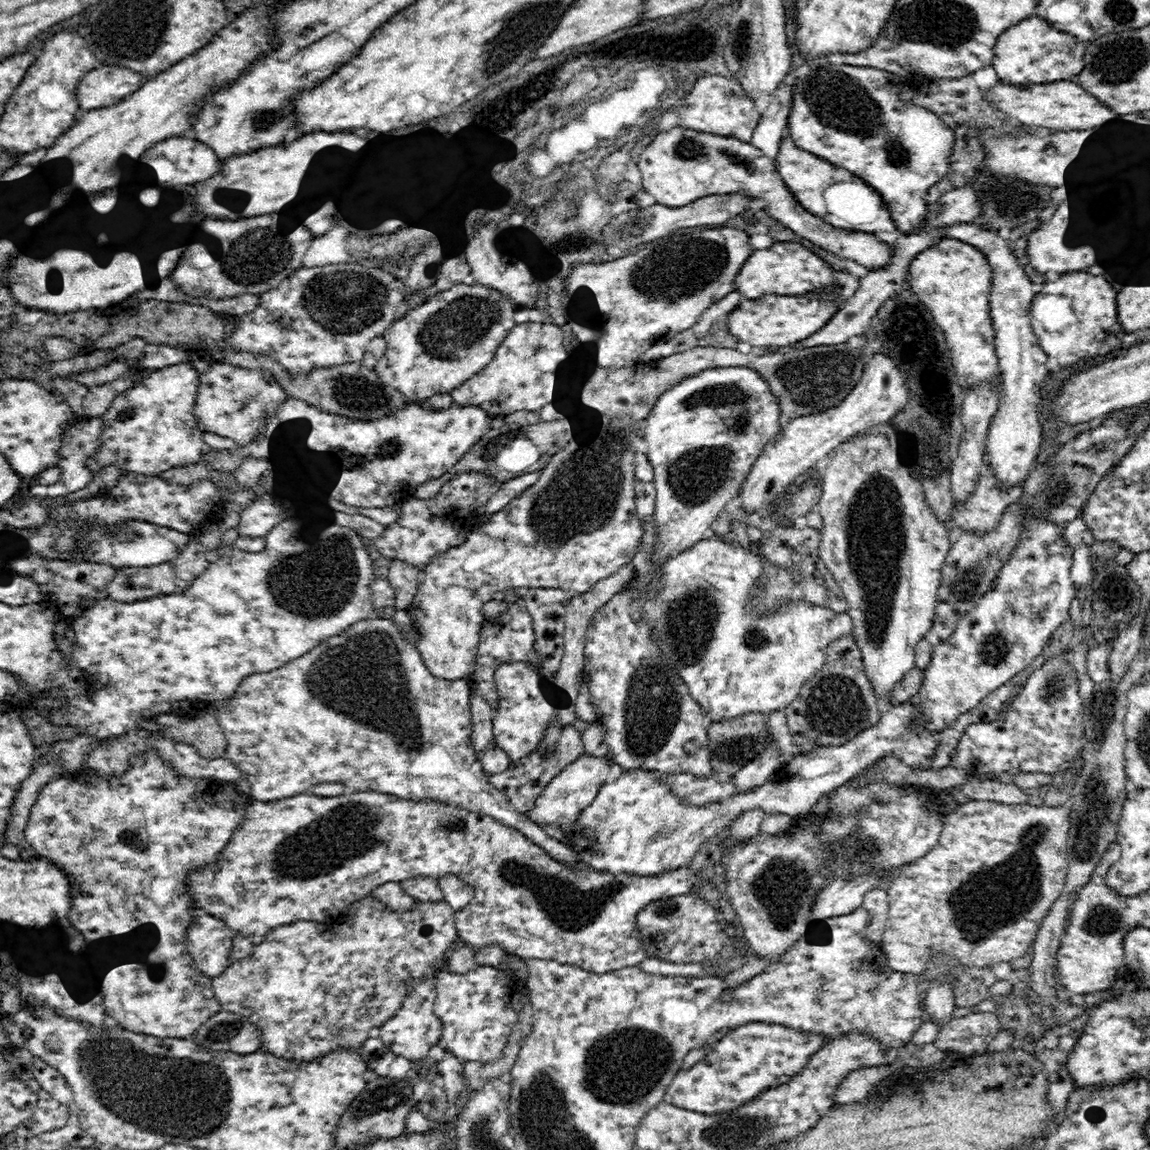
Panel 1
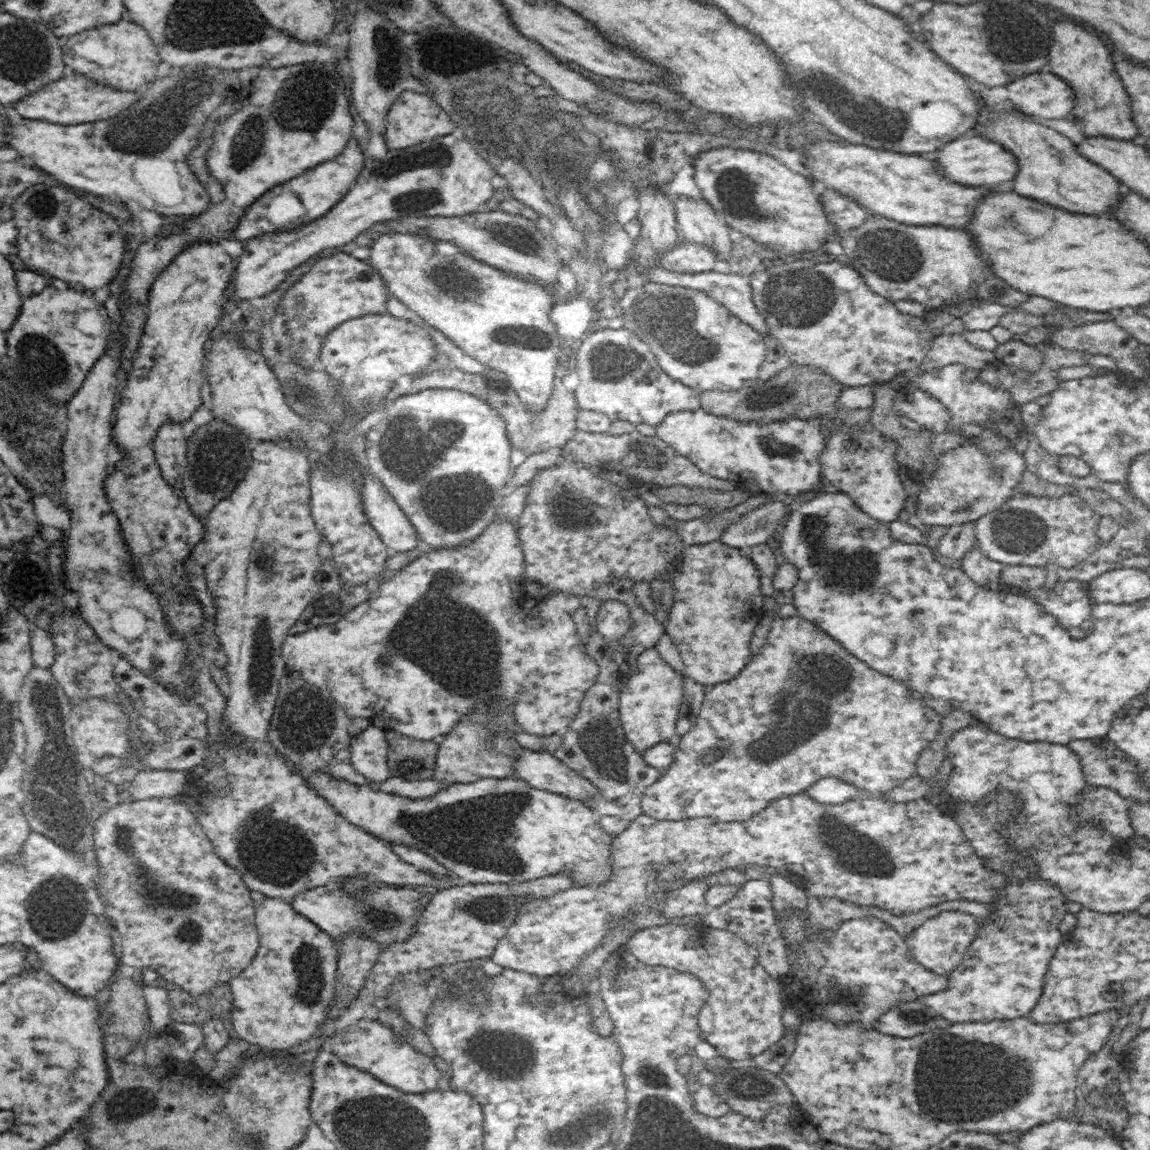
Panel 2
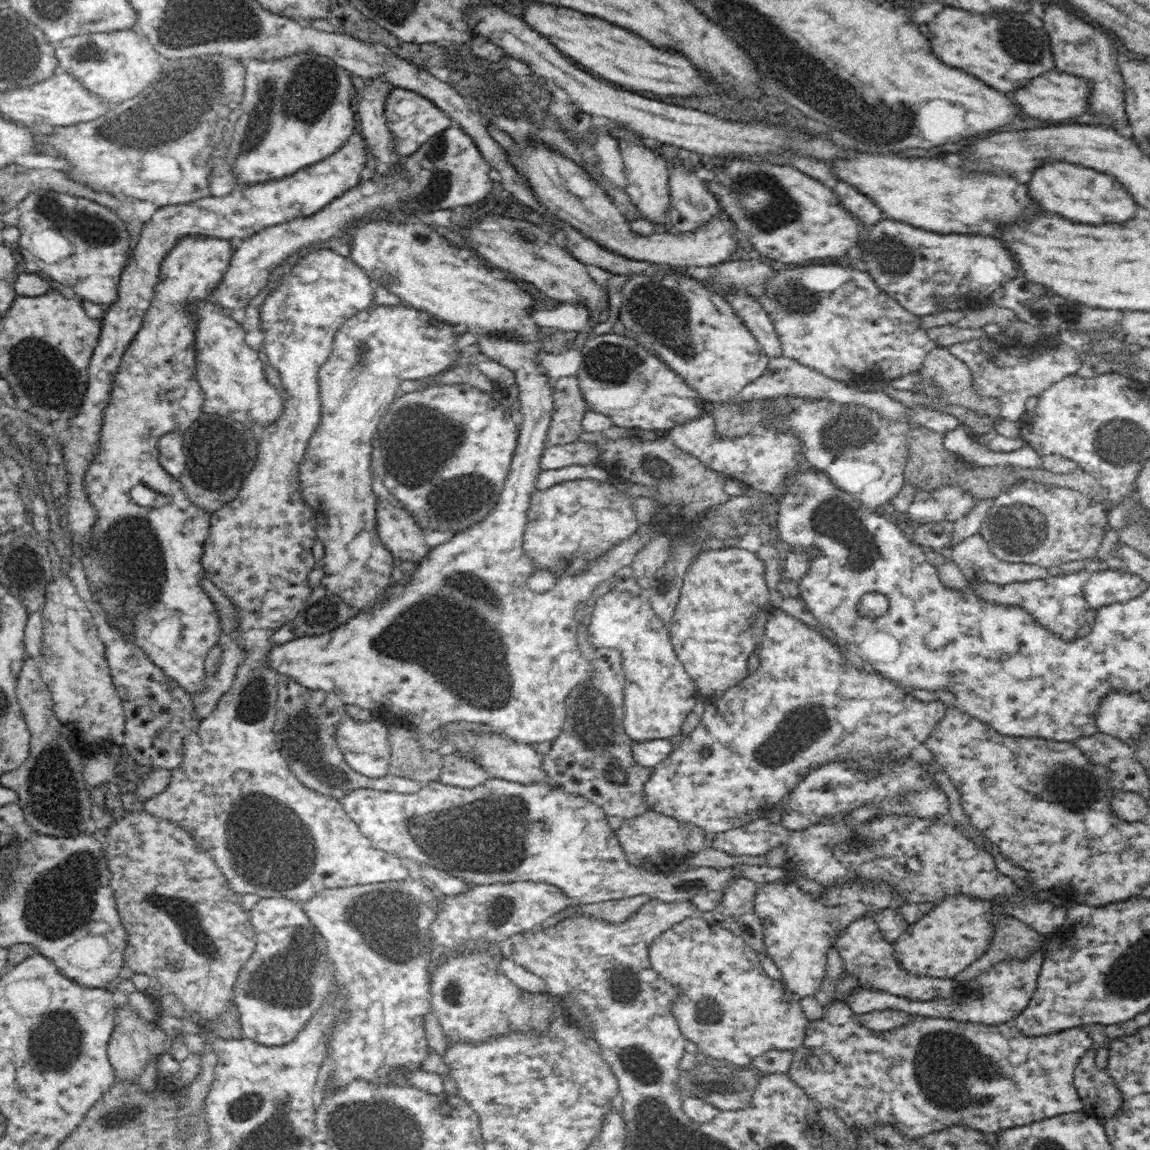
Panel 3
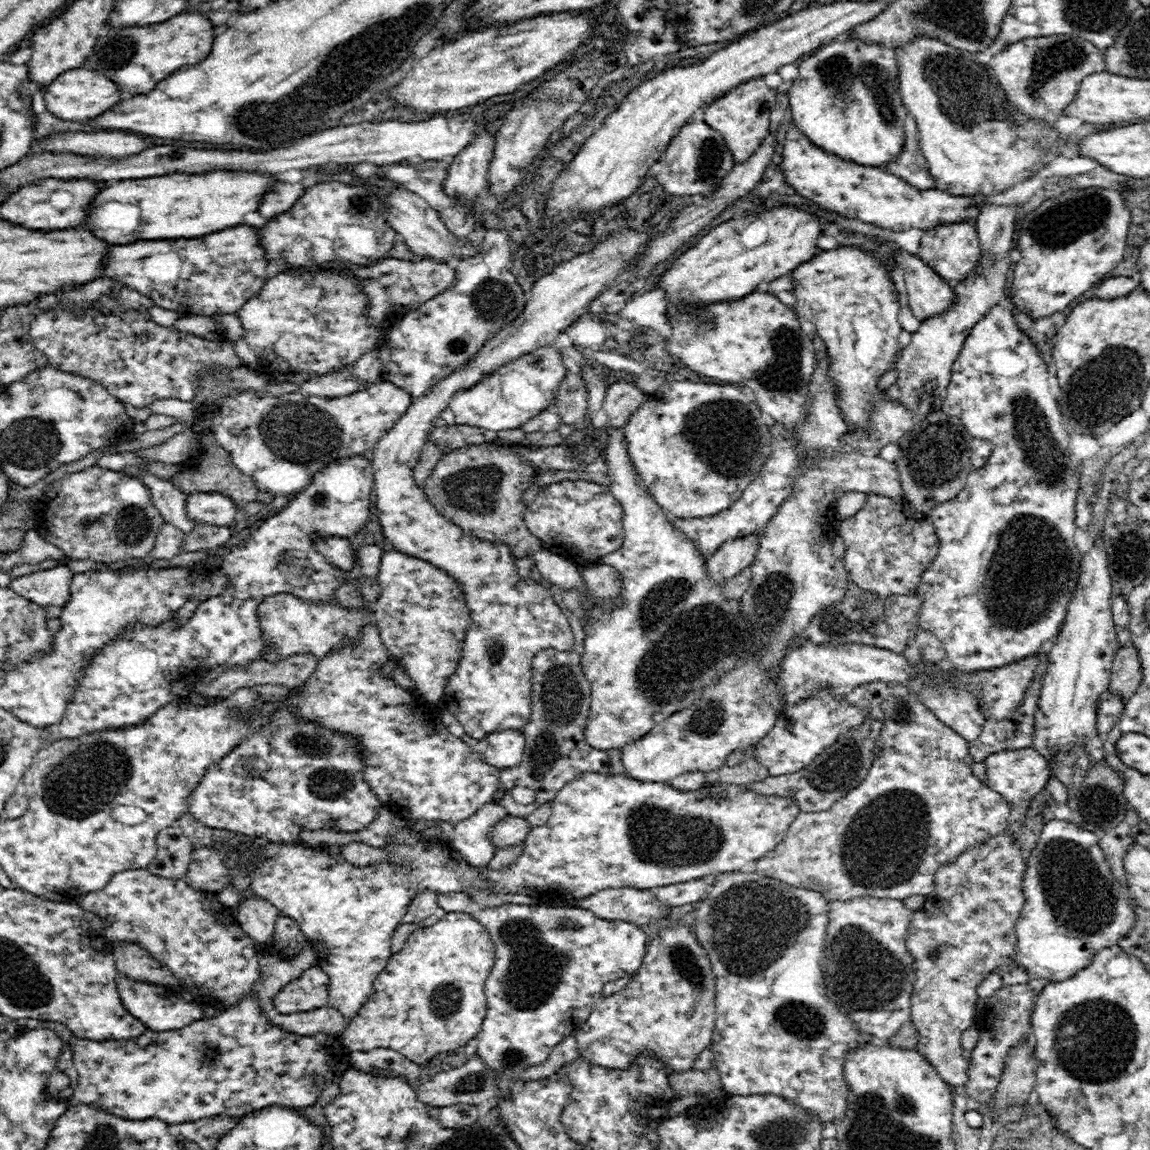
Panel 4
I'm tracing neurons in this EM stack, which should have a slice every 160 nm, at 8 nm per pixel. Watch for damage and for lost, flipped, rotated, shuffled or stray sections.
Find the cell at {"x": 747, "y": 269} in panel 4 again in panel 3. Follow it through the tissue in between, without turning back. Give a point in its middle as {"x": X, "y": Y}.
{"x": 464, "y": 640}

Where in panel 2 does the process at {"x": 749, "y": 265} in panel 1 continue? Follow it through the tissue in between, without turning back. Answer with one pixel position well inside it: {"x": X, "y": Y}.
{"x": 337, "y": 288}

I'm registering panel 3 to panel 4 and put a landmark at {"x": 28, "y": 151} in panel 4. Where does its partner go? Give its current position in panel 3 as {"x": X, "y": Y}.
{"x": 1121, "y": 151}

